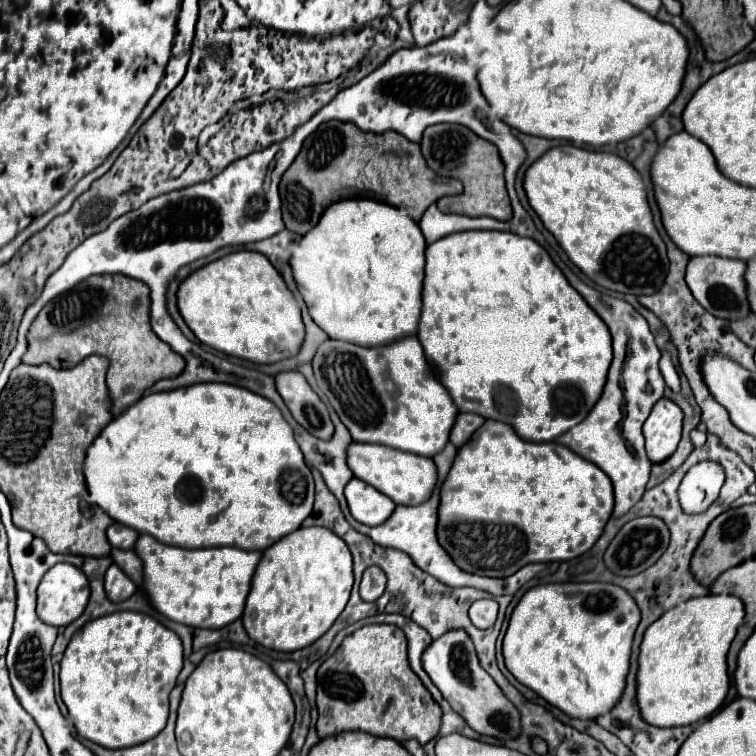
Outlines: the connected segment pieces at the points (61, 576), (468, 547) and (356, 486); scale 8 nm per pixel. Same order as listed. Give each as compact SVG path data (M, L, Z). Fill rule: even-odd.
M59 563L55 567L51 567L45 577L41 579L41 585L37 589L37 615L41 621L45 621L47 625L55 625L55 627L65 627L67 623L75 621L87 607L89 603L89 581L85 577L85 573L71 565L71 563Z
M487 419L459 449L441 487L437 535L463 571L485 577L509 577L529 563L571 561L589 551L601 537L613 505L611 479L595 463L559 443L525 441L511 425Z
M351 479L345 487L351 515L365 525L381 525L395 511L395 503L361 479Z

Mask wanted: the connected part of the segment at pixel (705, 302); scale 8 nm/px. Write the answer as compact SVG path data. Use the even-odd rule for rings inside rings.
M691 257L691 263L687 265L685 281L693 293L693 297L707 309L711 315L725 319L725 321L737 321L745 319L751 309L747 301L747 283L745 283L745 271L747 265L737 259L715 259L715 257Z

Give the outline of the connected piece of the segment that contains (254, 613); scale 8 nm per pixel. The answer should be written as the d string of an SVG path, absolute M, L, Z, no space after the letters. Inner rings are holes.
M301 527L299 531L283 537L279 543L271 545L263 551L263 557L253 575L251 591L247 597L243 625L249 637L261 643L267 649L275 651L297 651L315 643L321 635L329 631L335 619L341 615L349 601L349 593L353 587L353 559L349 547L325 527Z

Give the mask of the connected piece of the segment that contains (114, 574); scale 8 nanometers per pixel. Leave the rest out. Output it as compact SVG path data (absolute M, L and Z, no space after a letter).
M111 565L105 573L105 593L113 603L129 599L137 591L135 583L115 565Z

